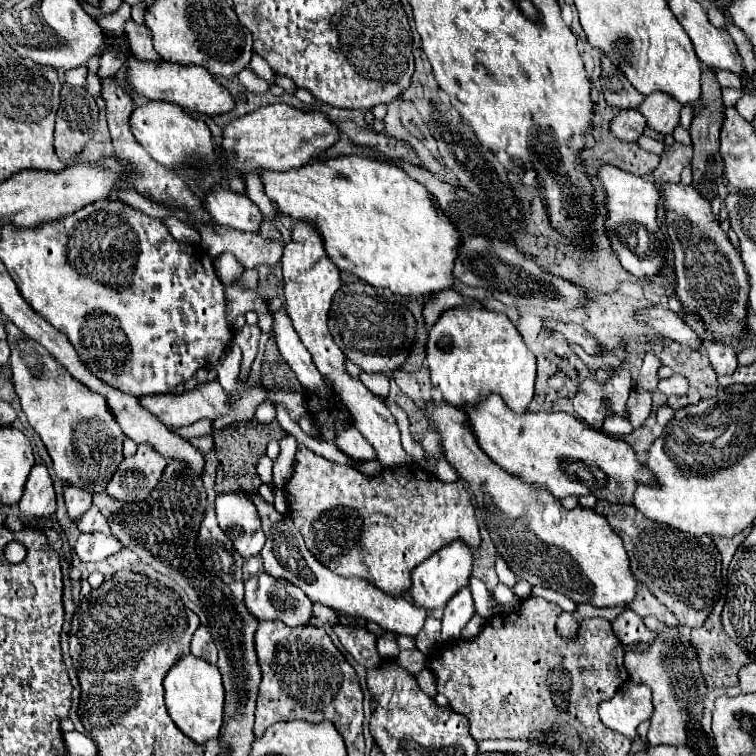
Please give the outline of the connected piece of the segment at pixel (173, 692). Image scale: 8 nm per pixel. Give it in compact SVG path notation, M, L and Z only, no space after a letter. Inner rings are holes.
M196 656L180 658L164 678L164 700L172 722L196 744L204 746L208 740L218 738L224 714L224 686L216 666L198 660Z

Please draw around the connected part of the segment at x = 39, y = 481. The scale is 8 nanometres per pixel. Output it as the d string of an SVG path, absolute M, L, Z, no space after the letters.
M46 466L32 468L18 506L26 518L50 518L56 512L56 496Z

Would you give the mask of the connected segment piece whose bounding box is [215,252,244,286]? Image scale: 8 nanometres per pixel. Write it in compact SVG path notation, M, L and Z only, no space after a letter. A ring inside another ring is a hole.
M225 252L218 257L218 268L215 268L218 272L218 278L222 280L224 286L228 286L232 280L236 280L244 270L238 268L238 261L233 254Z

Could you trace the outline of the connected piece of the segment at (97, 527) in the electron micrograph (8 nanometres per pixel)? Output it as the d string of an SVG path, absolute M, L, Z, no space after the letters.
M90 506L90 510L82 518L76 520L76 526L84 534L90 534L90 532L104 532L106 536L112 534L110 528L108 528L108 524L106 524L106 518L94 506Z

